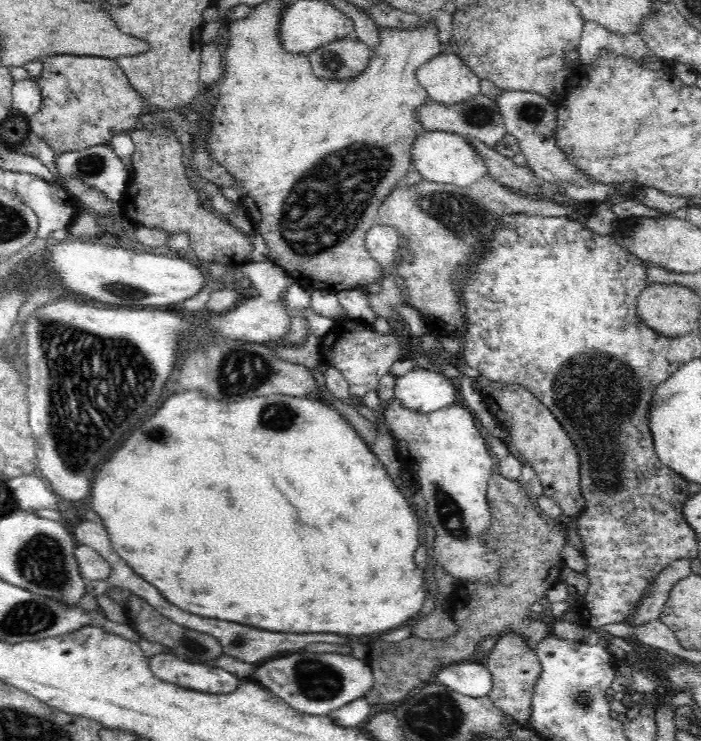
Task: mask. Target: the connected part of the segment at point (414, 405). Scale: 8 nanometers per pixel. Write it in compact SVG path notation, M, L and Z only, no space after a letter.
M416 367L395 380L395 398L401 402L402 406L405 406L408 410L413 410L414 412L434 412L434 410L452 406L452 402L456 400L457 384L455 385L455 383L452 382L452 378L455 376L456 375L450 371L449 375L447 374L446 377L440 373Z

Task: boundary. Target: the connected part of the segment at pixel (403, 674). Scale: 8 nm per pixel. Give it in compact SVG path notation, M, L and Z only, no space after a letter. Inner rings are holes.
M497 470L492 473L488 482L487 501L492 513L491 526L486 534L486 545L498 553L501 560L500 582L489 584L483 580L458 581L455 593L447 598L450 601L450 612L453 612L454 623L458 626L458 632L454 636L442 638L442 640L424 640L416 636L409 636L402 640L400 644L384 644L384 642L372 642L370 644L370 658L366 658L368 664L374 672L374 688L370 694L366 694L366 700L370 704L386 704L386 702L396 702L402 698L404 700L421 685L435 681L438 669L448 664L462 663L476 650L482 638L488 638L492 634L498 634L502 628L510 628L514 632L522 634L527 640L540 642L548 636L551 625L546 625L540 619L531 619L530 606L538 602L540 598L546 596L546 592L559 583L560 572L565 562L563 561L561 550L567 543L565 531L558 525L550 525L538 514L536 505L528 492L523 489L518 480L508 480Z

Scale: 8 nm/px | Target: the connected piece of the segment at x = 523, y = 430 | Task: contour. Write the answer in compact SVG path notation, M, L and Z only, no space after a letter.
M487 380L482 385L482 393L488 391L494 394L488 401L491 414L511 436L514 446L538 475L543 494L556 501L562 514L578 516L584 510L585 503L580 488L580 457L564 427L550 409L524 386Z

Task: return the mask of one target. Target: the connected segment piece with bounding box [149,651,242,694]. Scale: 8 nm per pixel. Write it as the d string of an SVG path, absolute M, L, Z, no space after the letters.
M170 651L151 656L149 665L158 678L203 693L228 694L242 682L220 667L190 663Z

